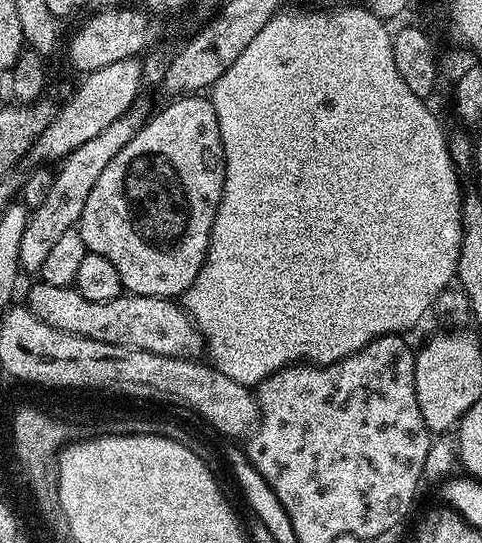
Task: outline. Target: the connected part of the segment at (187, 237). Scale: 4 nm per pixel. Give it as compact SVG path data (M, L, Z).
M182 95L171 101L174 102L171 105L164 106L151 121L149 118L139 129L136 136L119 151L116 159L112 159L112 163L108 163L108 167L104 167L100 179L96 179L96 187L92 187L92 191L88 195L88 203L84 203L82 218L78 220L76 228L84 239L87 253L104 255L104 259L108 259L108 263L112 263L112 267L116 267L116 271L120 274L122 280L122 288L127 294L135 293L145 297L178 299L185 294L187 289L192 287L200 267L206 261L206 252L210 250L212 227L218 214L220 199L226 182L226 160L220 139L220 123L216 119L213 100L206 95Z

